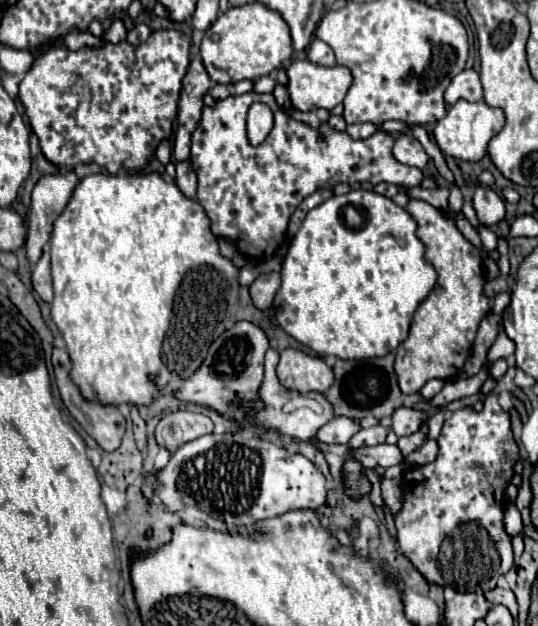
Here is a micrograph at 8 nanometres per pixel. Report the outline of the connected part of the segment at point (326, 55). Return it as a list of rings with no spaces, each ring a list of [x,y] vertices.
[[[313,39],[313,43],[309,45],[309,51],[307,51],[307,59],[317,65],[327,65],[327,67],[335,65],[333,49],[327,43],[323,43],[321,39]]]

